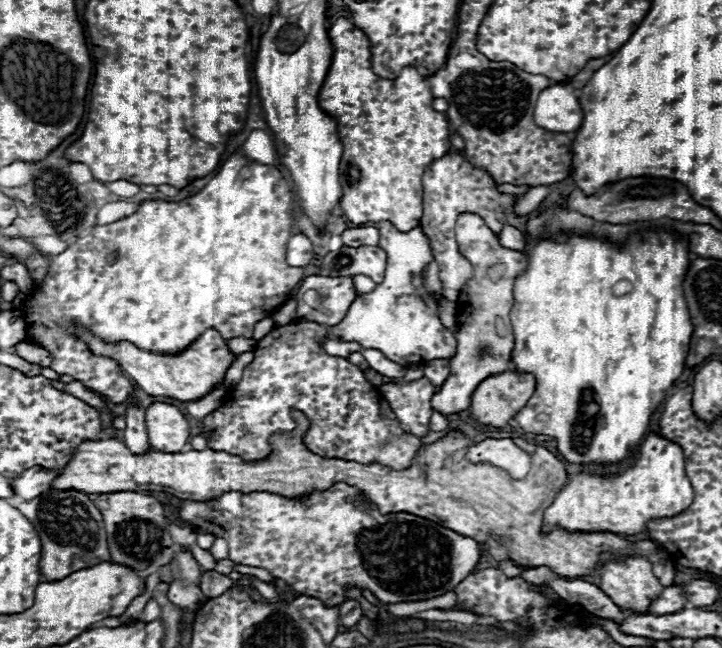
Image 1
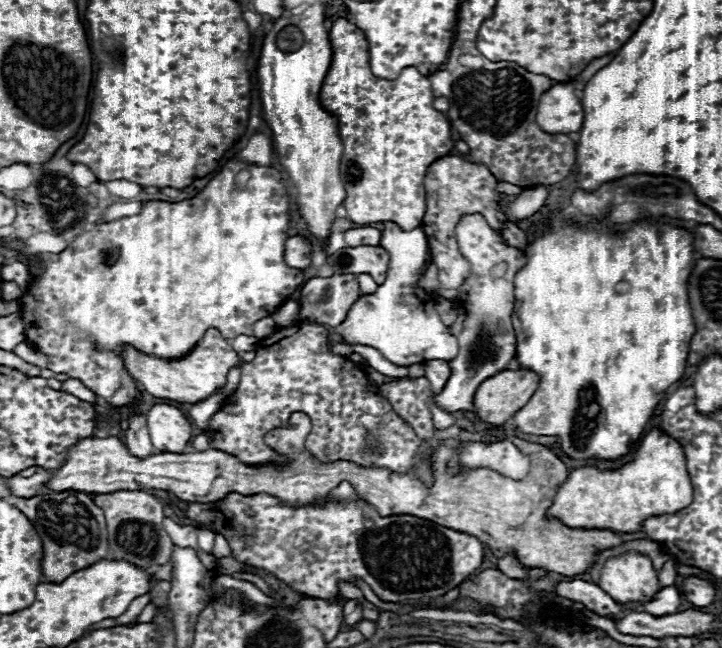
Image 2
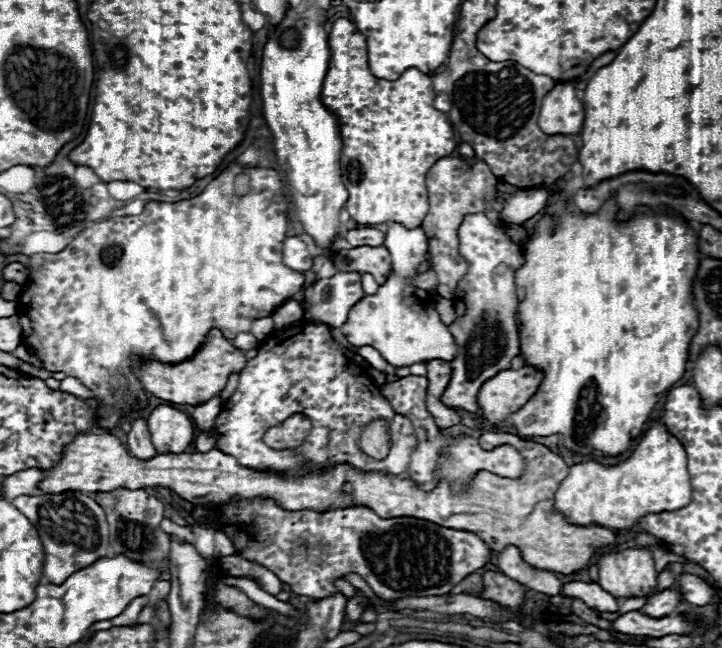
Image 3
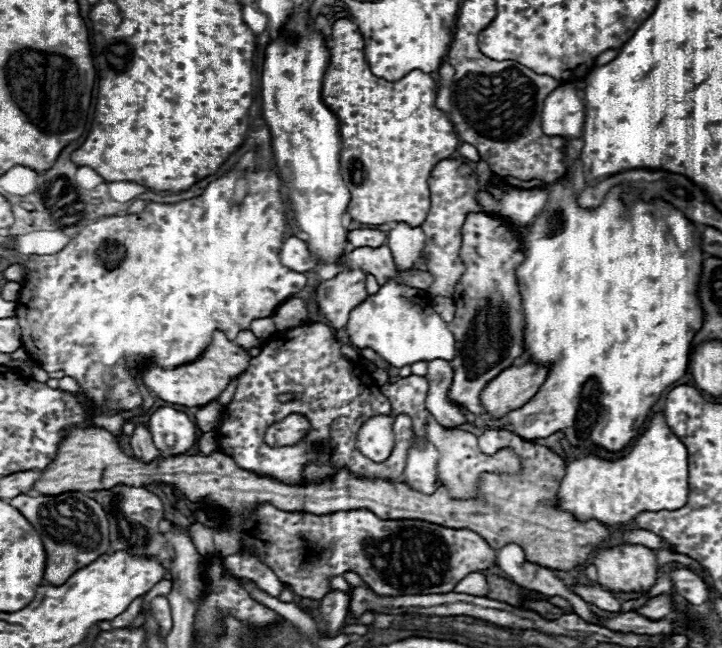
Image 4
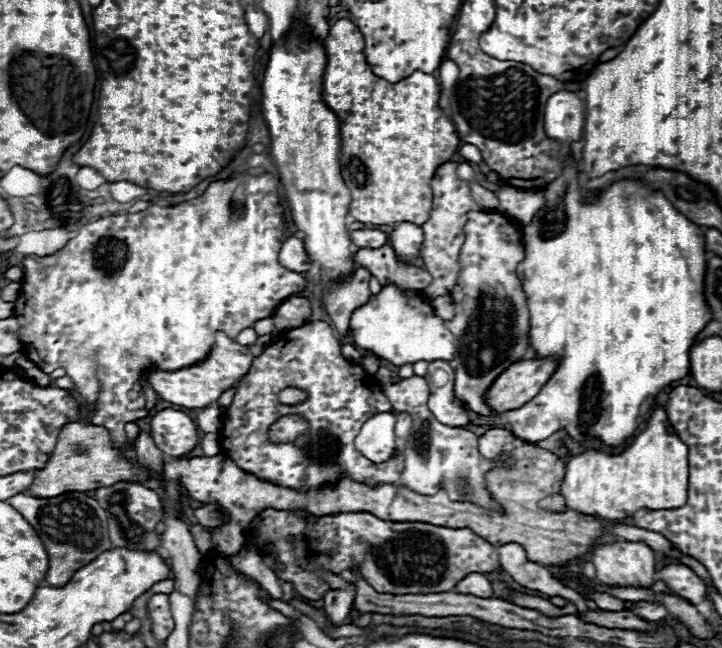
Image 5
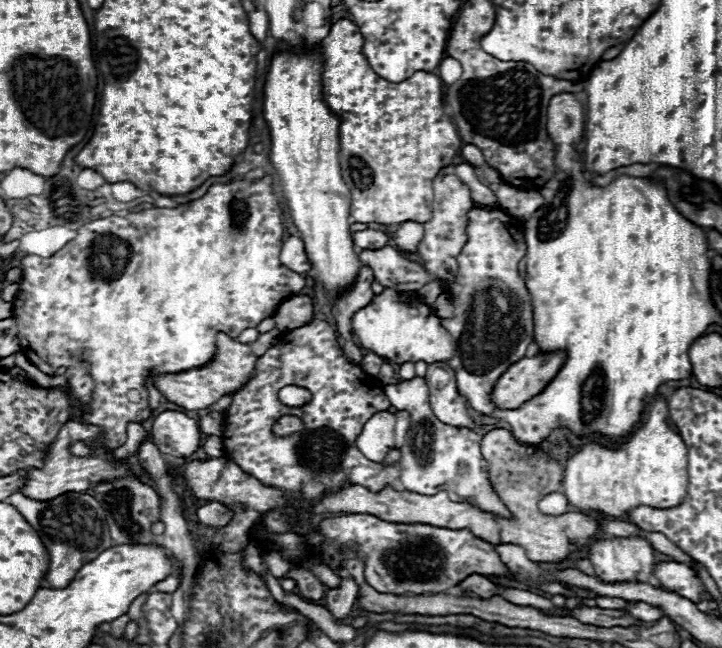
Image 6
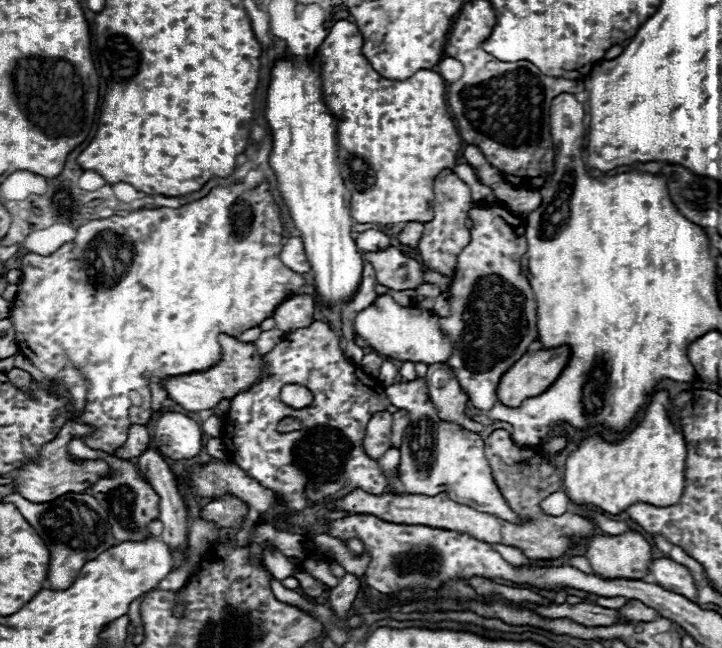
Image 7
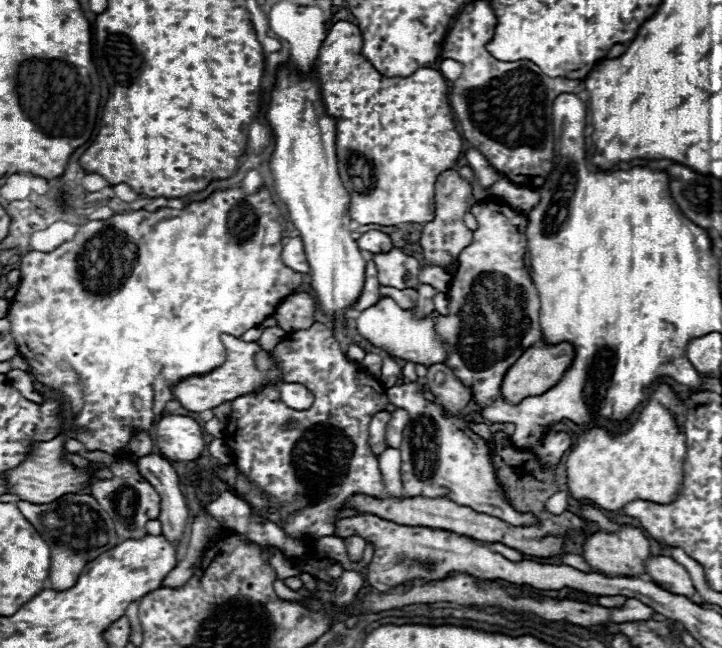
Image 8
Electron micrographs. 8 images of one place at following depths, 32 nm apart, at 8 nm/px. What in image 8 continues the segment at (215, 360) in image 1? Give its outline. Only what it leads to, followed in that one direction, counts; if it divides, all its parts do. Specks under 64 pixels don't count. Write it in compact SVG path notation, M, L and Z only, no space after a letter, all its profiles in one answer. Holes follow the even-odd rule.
M220 336L224 348L226 348L226 360L222 366L214 368L208 374L200 376L188 376L180 380L176 386L172 386L172 396L178 400L186 410L190 412L202 412L202 410L212 410L218 404L226 400L234 400L242 394L248 394L260 386L262 374L266 374L272 368L272 360L268 358L270 352L262 352L256 342L242 342L234 336Z

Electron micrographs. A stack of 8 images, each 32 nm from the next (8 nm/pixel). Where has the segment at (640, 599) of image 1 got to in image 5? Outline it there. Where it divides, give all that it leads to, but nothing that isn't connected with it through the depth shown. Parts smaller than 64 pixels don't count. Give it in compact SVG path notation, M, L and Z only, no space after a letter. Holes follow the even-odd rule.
M614 542L596 546L592 552L592 564L596 566L596 576L600 584L618 588L650 588L656 580L656 556L654 550L644 542Z

